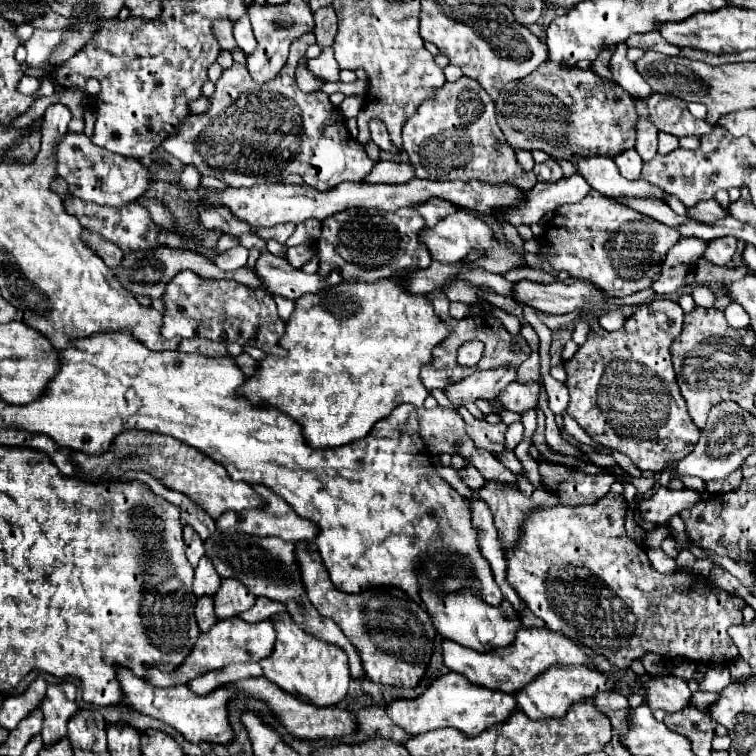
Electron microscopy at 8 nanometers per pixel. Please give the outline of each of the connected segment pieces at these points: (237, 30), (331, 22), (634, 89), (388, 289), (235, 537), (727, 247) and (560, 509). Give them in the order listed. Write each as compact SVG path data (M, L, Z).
M249 16L241 18L237 24L233 24L233 36L239 44L239 48L245 52L245 54L251 54L255 48L257 48L257 40L255 40L255 34L251 30L251 24L249 24Z
M331 6L319 8L315 12L315 28L313 28L317 45L321 48L331 47L337 34L337 16Z
M619 44L615 46L615 52L609 60L609 70L613 74L613 80L619 82L633 98L649 98L651 96L651 86L637 74L635 70L635 64L627 60L627 46L625 44Z
M383 278L379 282L343 282L343 284L335 284L323 292L311 294L311 296L301 296L299 300L295 300L295 310L287 322L287 332L285 338L281 342L281 346L287 350L285 358L279 356L267 356L265 360L259 362L259 370L257 376L251 376L241 388L239 392L243 396L247 396L253 404L269 404L279 408L281 412L289 414L295 422L299 422L303 426L303 436L305 440L313 446L313 448L333 448L333 446L343 446L343 444L351 444L363 436L369 434L369 430L373 428L373 424L381 418L387 418L399 404L413 404L413 406L423 406L423 400L429 396L427 388L423 386L419 372L425 364L431 362L431 352L433 348L445 340L449 336L451 328L433 312L433 304L425 294L411 294L407 290L407 286L401 280L395 278Z
M213 532L203 542L203 546L205 546L205 556L215 564L221 578L237 578L243 584L247 584L247 588L251 588L255 596L267 596L277 602L283 602L287 606L287 612L291 614L295 622L299 622L299 626L305 626L307 632L327 642L333 642L347 652L353 678L365 676L363 666L359 666L359 654L349 644L349 640L345 640L339 626L331 618L321 616L315 610L315 606L307 600L307 596L303 596L303 588L299 588L299 572L295 572L295 558L291 556L291 550L295 548L293 542L283 542L279 538L257 538L257 536L235 534L235 532L229 532L229 534Z
M723 236L723 238L715 238L711 240L707 252L705 252L705 258L711 262L711 264L717 264L717 266L725 266L733 260L733 254L737 252L737 240L733 236Z
M607 494L603 496L601 500L593 502L593 504L581 504L581 506L563 506L563 504L557 504L557 506L551 506L551 508L535 508L535 510L529 510L527 516L525 516L525 522L523 522L523 534L517 538L517 542L511 546L511 548L503 548L503 554L505 554L505 560L507 560L507 574L505 574L505 580L509 582L511 588L515 588L515 592L521 596L521 600L527 604L527 608L545 622L545 626L549 630L555 630L555 632L563 632L567 638L571 640L579 640L581 646L587 646L591 648L593 652L605 656L611 664L615 664L617 668L627 668L629 662L633 658L641 658L643 652L655 652L667 660L671 658L685 658L685 660L693 660L695 664L729 664L733 662L737 656L739 656L739 650L735 648L731 636L727 634L729 626L733 624L741 624L743 622L743 616L741 616L741 606L745 604L743 600L727 594L725 590L717 588L717 586L709 586L707 582L699 580L697 576L689 574L689 572L675 572L675 574L659 574L649 558L647 558L647 552L645 548L637 546L633 540L627 538L625 534L625 528L623 528L623 520L625 520L625 498L621 494Z

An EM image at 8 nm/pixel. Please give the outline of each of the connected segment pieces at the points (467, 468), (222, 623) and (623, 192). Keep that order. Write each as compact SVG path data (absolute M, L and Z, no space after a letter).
M465 464L463 468L459 468L459 470L457 470L457 476L459 476L473 492L477 492L477 490L483 486L483 482L485 482L485 478L479 474L479 470L477 470L473 464Z
M233 616L227 620L219 620L215 624L215 628L211 628L209 632L201 632L197 638L197 644L193 646L193 650L189 652L187 660L175 668L173 672L161 672L157 668L145 668L145 682L151 686L175 686L175 684L185 684L187 680L201 676L203 672L209 670L219 670L225 668L227 664L233 662L259 662L261 658L267 658L273 650L275 644L275 630L271 620L263 620L259 624L247 624L241 618Z
M593 156L587 160L579 160L579 174L587 180L587 184L607 198L651 198L665 202L665 190L645 182L645 180L627 180L619 174L613 160L607 156Z

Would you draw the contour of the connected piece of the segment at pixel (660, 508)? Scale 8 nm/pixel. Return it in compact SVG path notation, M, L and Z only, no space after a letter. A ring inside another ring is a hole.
M659 486L657 492L649 498L643 498L641 502L641 516L645 522L663 524L673 514L679 514L685 508L691 508L697 500L701 500L699 492L695 490L671 490L665 486Z

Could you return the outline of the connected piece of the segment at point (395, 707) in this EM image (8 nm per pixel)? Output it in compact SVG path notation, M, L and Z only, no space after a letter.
M449 672L437 678L421 696L399 698L385 706L387 716L409 734L423 734L429 730L439 730L453 726L467 736L479 736L491 724L503 722L515 710L515 696L507 692L495 692L477 684L471 684L465 676Z

